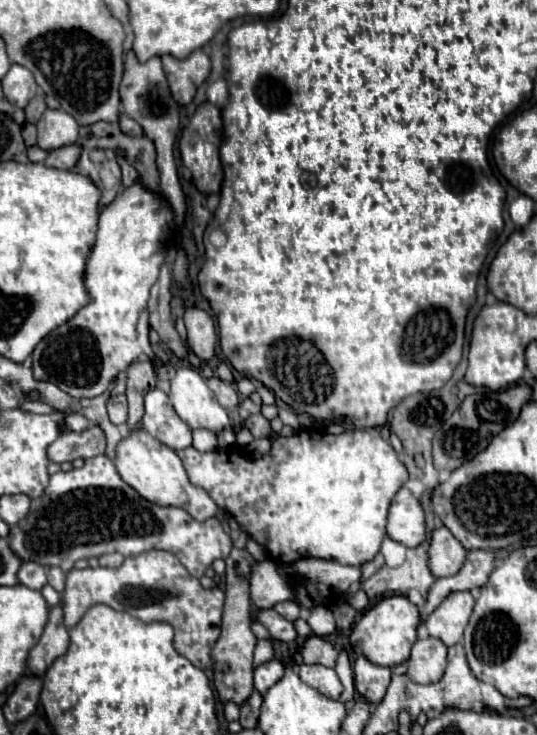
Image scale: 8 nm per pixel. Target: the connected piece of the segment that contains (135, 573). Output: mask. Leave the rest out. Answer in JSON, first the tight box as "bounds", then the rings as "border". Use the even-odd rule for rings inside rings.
{"bounds":[63,550,223,668],"border":[[[147,550],[135,558],[125,558],[119,568],[73,568],[67,574],[63,592],[65,626],[75,626],[93,604],[105,604],[127,612],[143,622],[167,622],[175,628],[175,648],[197,668],[211,668],[211,648],[221,632],[223,590],[205,590],[177,556],[163,550]]]}

